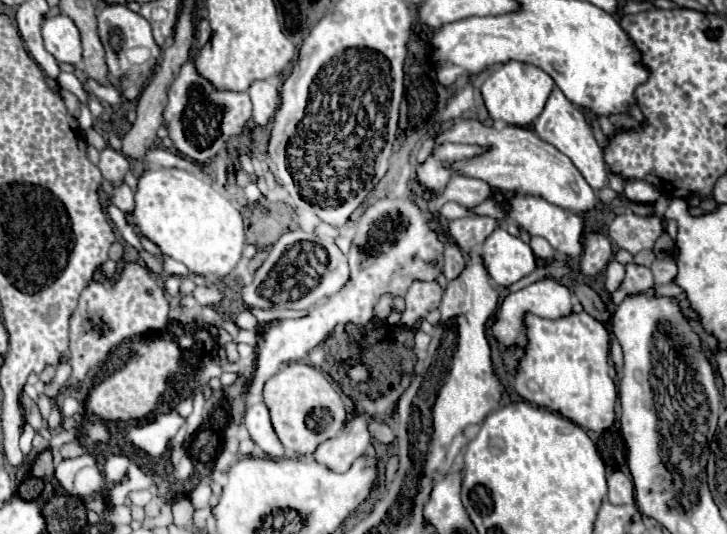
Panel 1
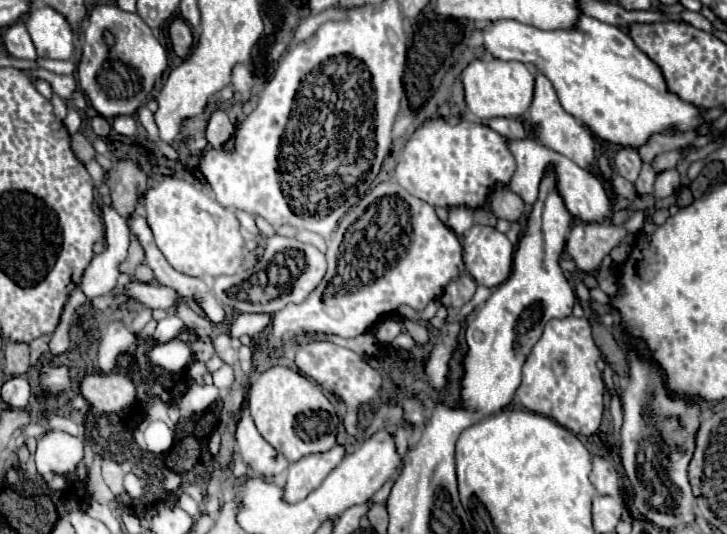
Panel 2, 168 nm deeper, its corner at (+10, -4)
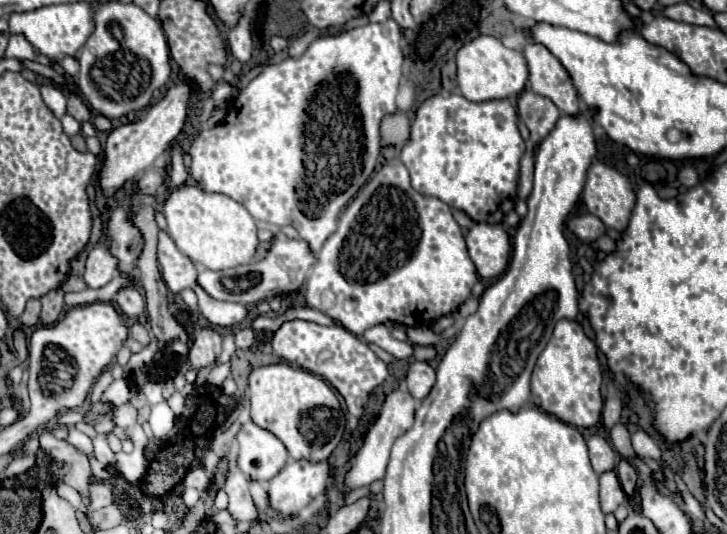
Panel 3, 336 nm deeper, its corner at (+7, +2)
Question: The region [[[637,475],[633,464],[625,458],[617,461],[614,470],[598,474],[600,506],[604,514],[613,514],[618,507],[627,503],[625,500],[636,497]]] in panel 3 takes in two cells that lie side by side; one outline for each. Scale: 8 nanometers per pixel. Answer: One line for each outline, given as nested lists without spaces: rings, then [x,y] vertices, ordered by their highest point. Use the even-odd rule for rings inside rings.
[[[621,458],[617,461],[615,470],[617,472],[617,478],[621,483],[621,488],[624,489],[624,492],[630,498],[635,498],[636,488],[638,487],[638,473],[633,464],[630,460]]]
[[[615,469],[598,474],[598,478],[601,510],[604,514],[613,514],[618,507],[625,505],[627,503],[625,500],[629,501],[630,497],[621,488]]]

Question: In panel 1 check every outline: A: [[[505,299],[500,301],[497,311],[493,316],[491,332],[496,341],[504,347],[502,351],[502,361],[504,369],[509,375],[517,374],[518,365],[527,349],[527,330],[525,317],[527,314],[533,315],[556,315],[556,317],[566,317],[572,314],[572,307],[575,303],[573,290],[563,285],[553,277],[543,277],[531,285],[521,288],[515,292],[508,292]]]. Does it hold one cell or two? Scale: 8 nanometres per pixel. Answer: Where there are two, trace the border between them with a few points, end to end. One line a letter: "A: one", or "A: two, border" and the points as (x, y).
A: one

